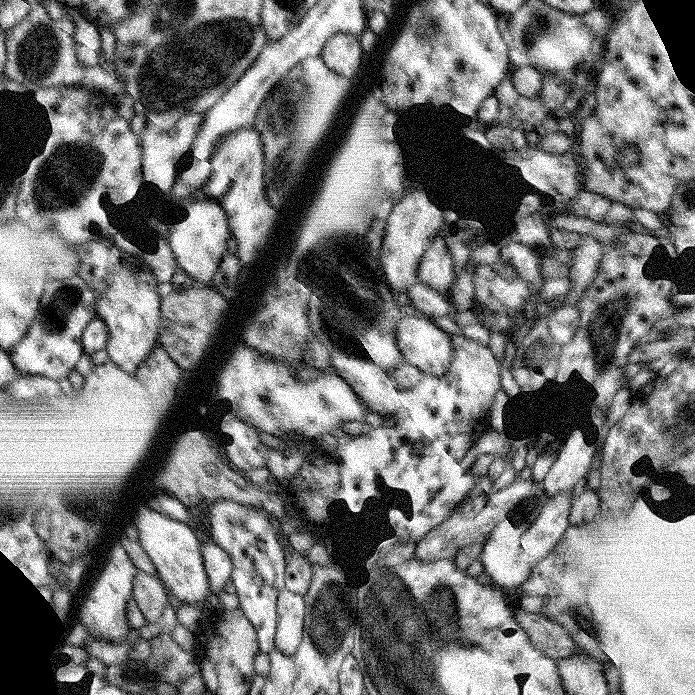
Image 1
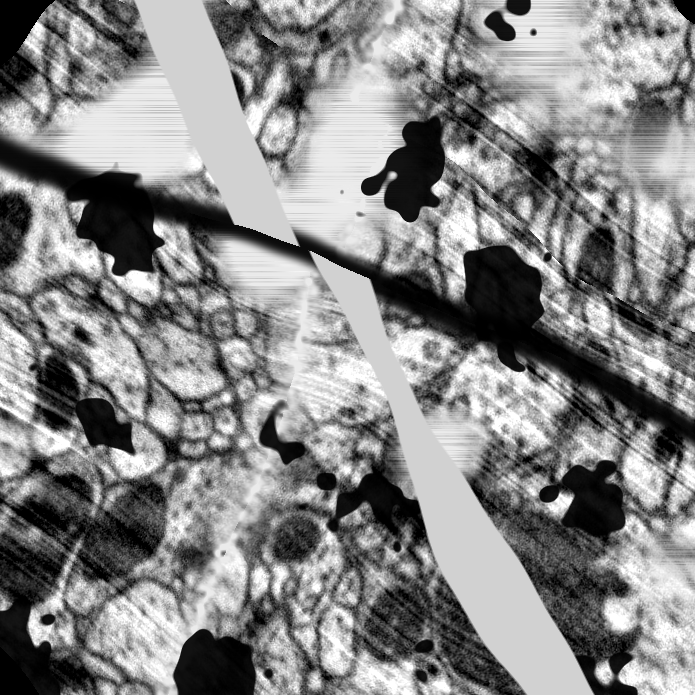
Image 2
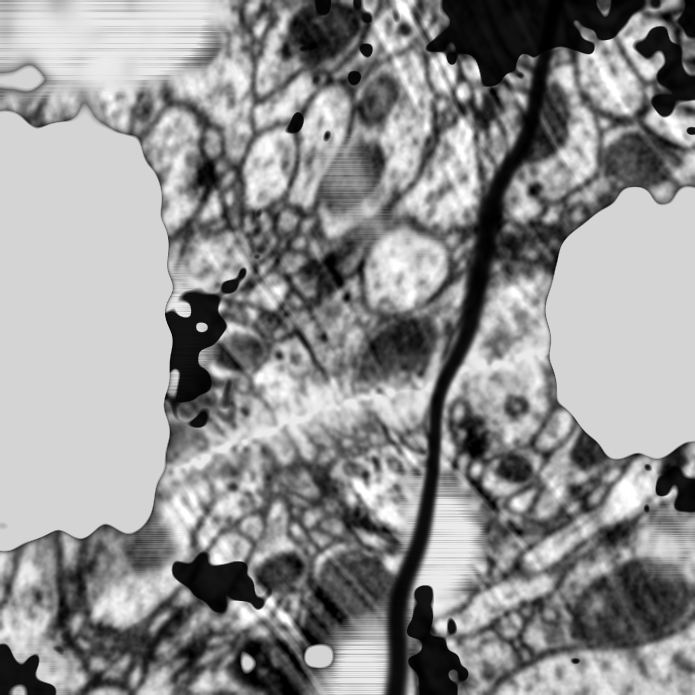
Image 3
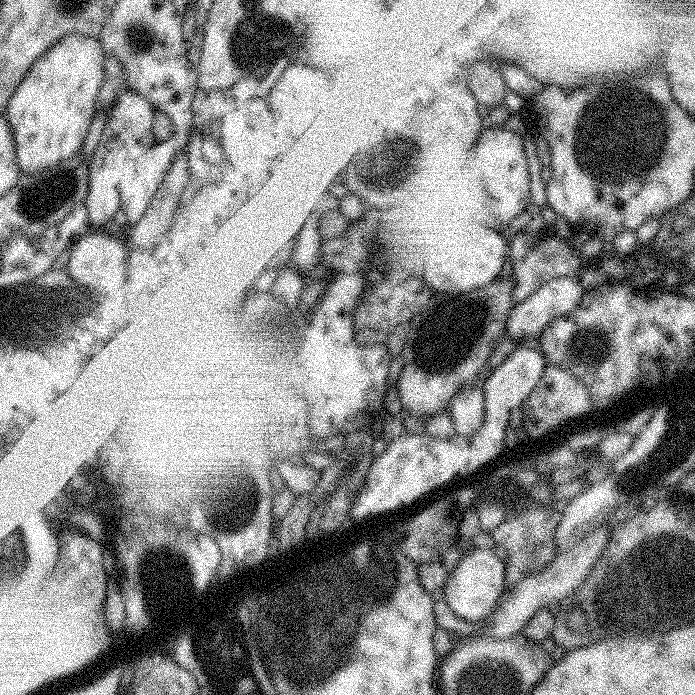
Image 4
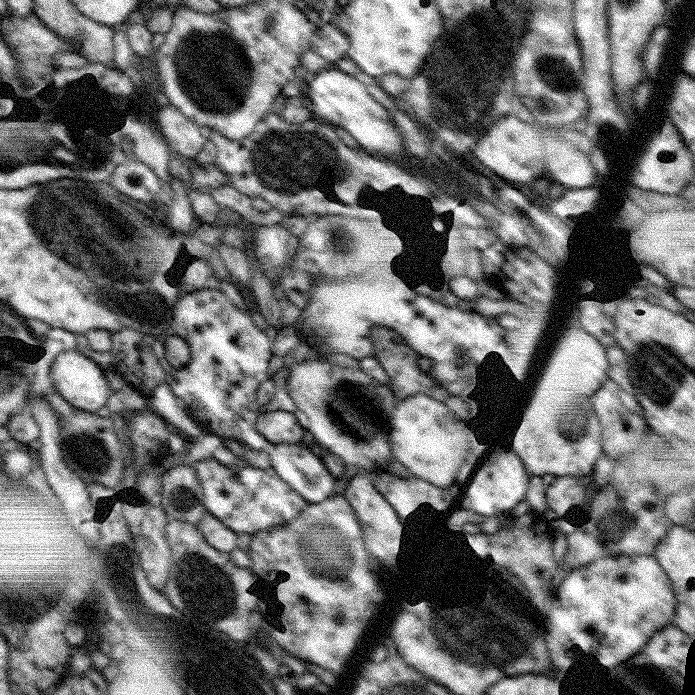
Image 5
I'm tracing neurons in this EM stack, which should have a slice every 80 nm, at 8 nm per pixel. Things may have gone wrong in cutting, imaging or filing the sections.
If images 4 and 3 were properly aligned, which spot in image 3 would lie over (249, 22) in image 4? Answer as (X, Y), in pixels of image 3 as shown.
(306, 14)

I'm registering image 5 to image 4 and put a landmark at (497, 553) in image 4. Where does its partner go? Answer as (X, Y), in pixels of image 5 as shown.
(99, 409)

